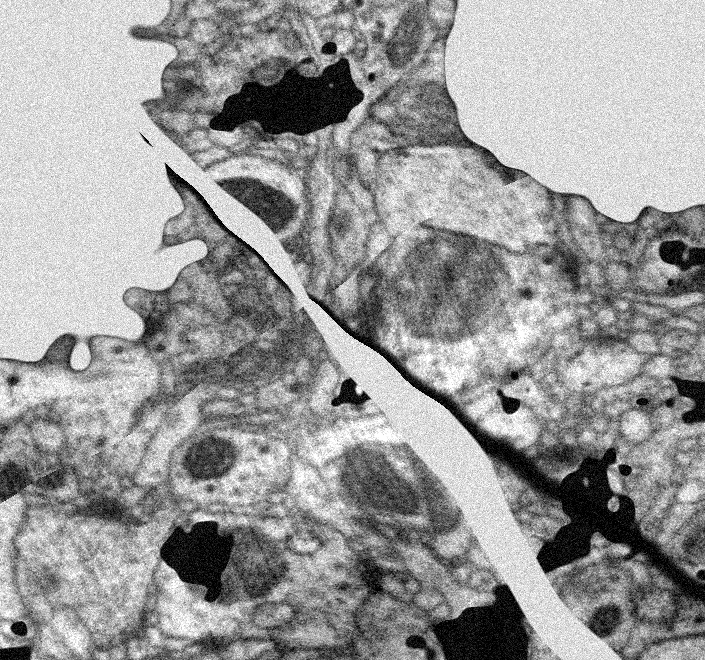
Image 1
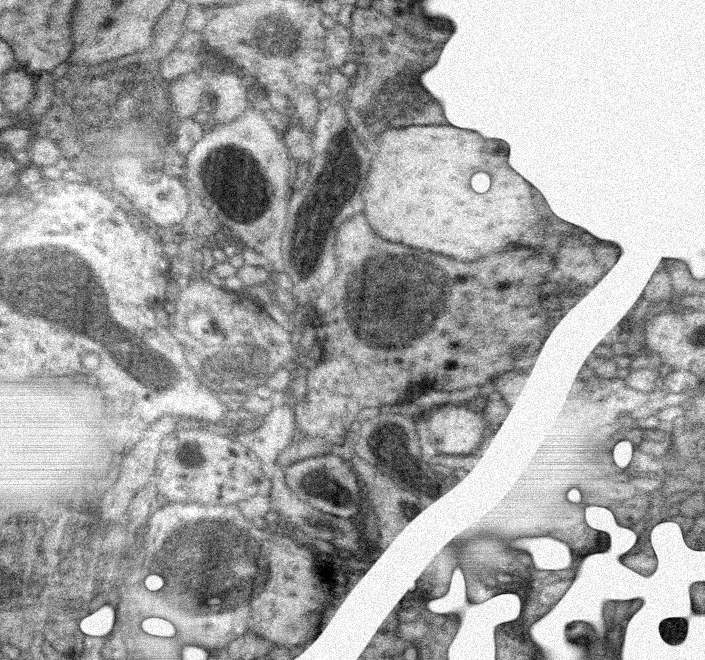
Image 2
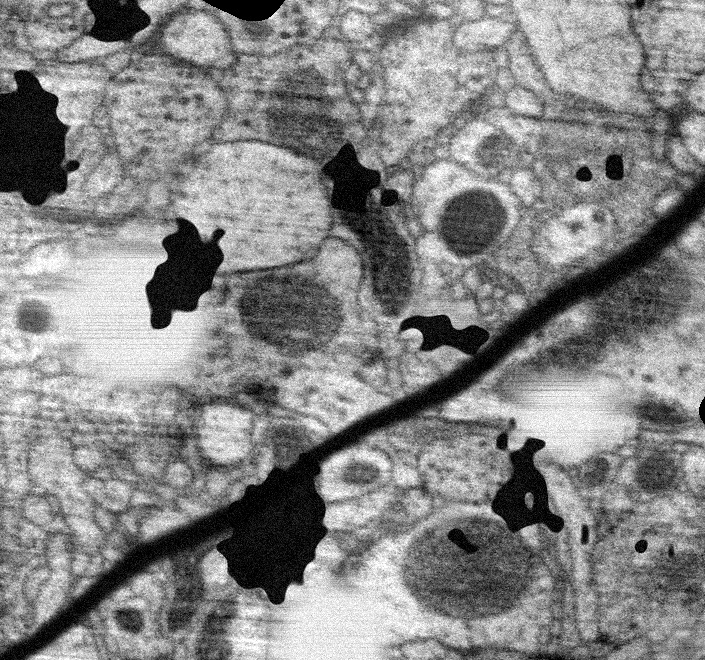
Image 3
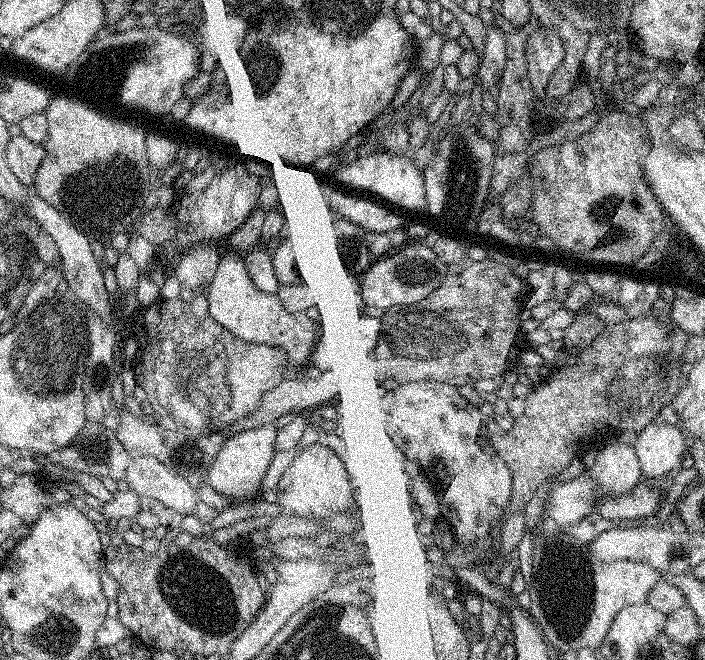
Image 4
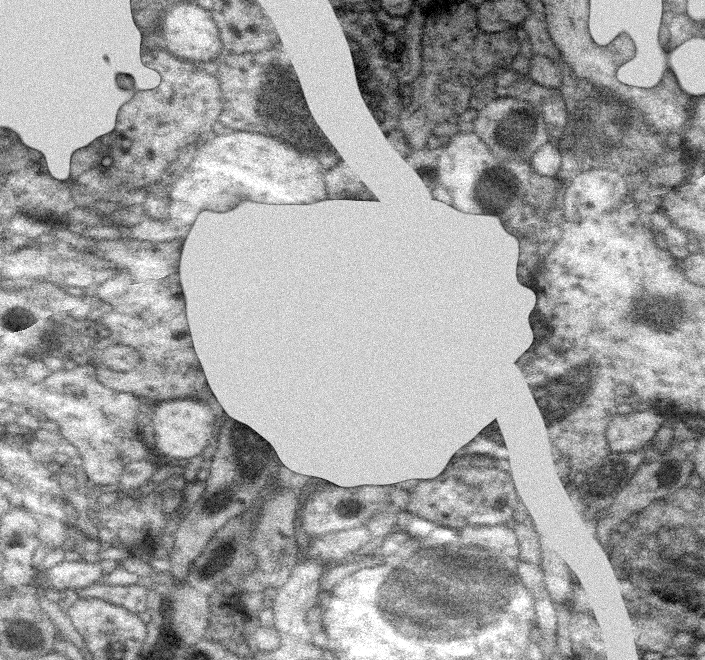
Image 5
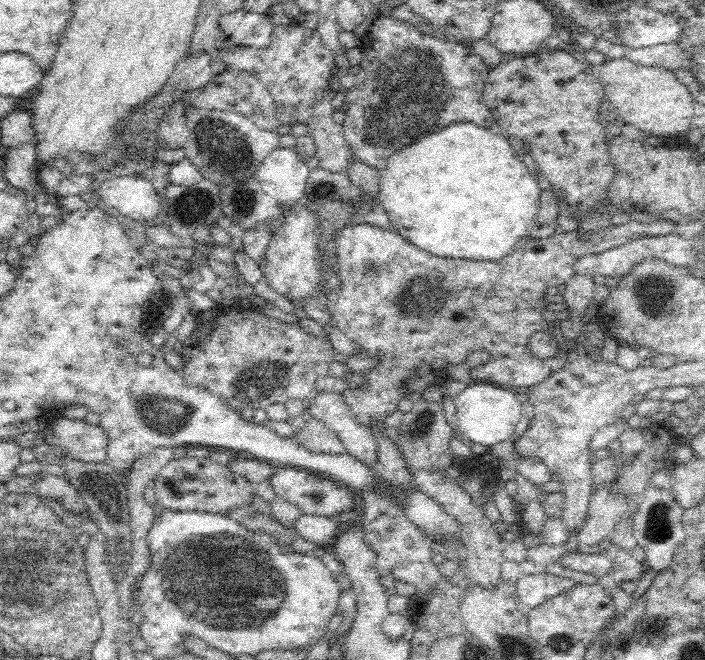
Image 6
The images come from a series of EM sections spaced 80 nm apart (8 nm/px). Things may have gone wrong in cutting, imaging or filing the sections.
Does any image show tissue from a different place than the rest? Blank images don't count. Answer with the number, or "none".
4

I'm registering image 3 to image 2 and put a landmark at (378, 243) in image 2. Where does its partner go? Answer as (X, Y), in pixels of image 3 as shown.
(309, 264)

